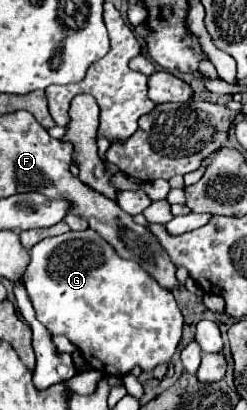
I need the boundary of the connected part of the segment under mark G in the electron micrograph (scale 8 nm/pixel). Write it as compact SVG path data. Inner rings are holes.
M90 228L38 242L30 250L30 262L22 280L34 306L36 320L42 322L50 334L66 336L82 352L86 364L102 374L126 376L134 366L140 366L142 372L152 372L158 364L170 362L176 352L184 318L174 294L152 280L140 264L120 258L116 250Z

